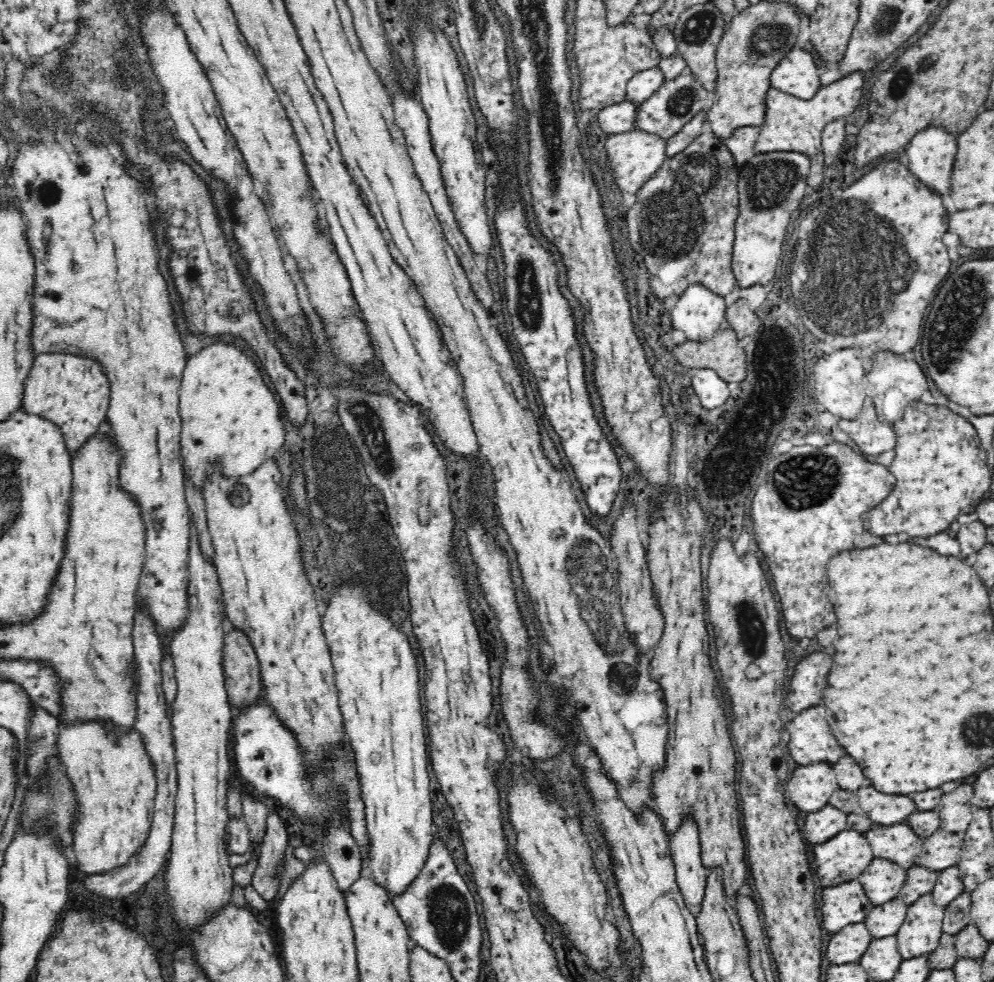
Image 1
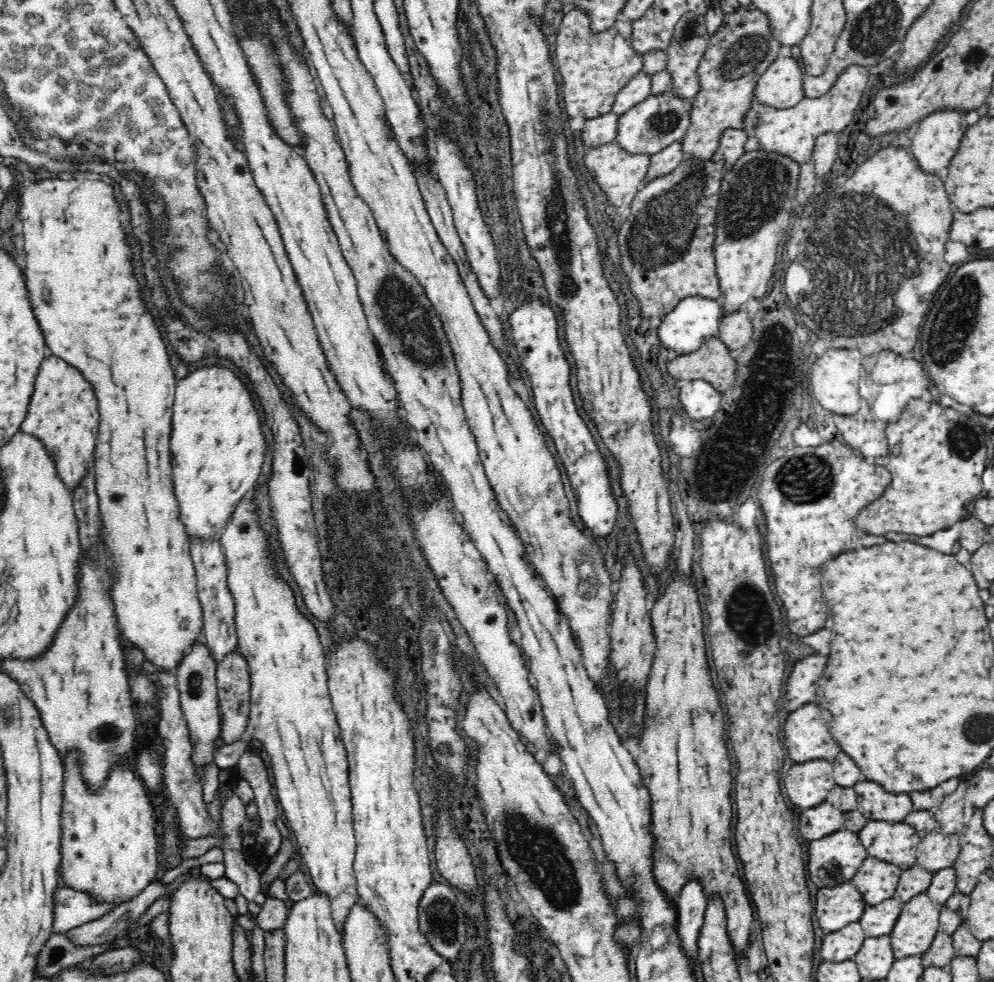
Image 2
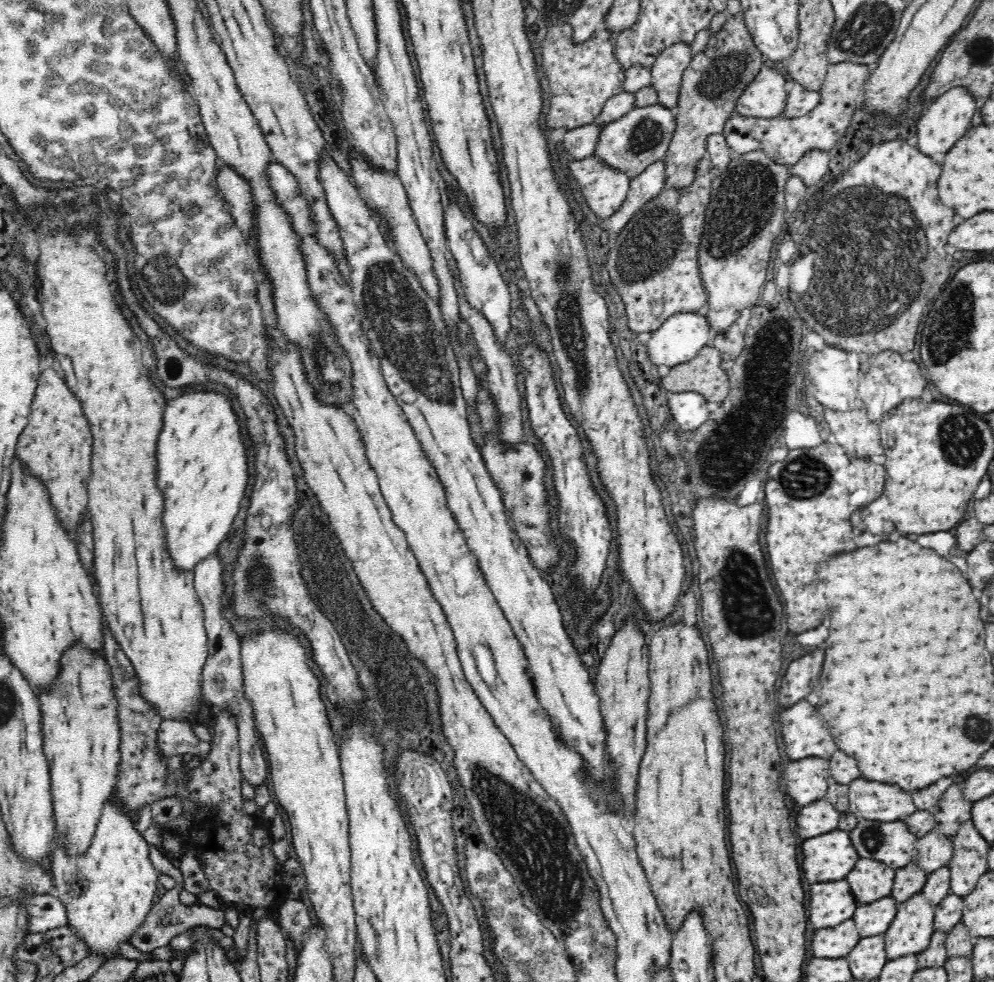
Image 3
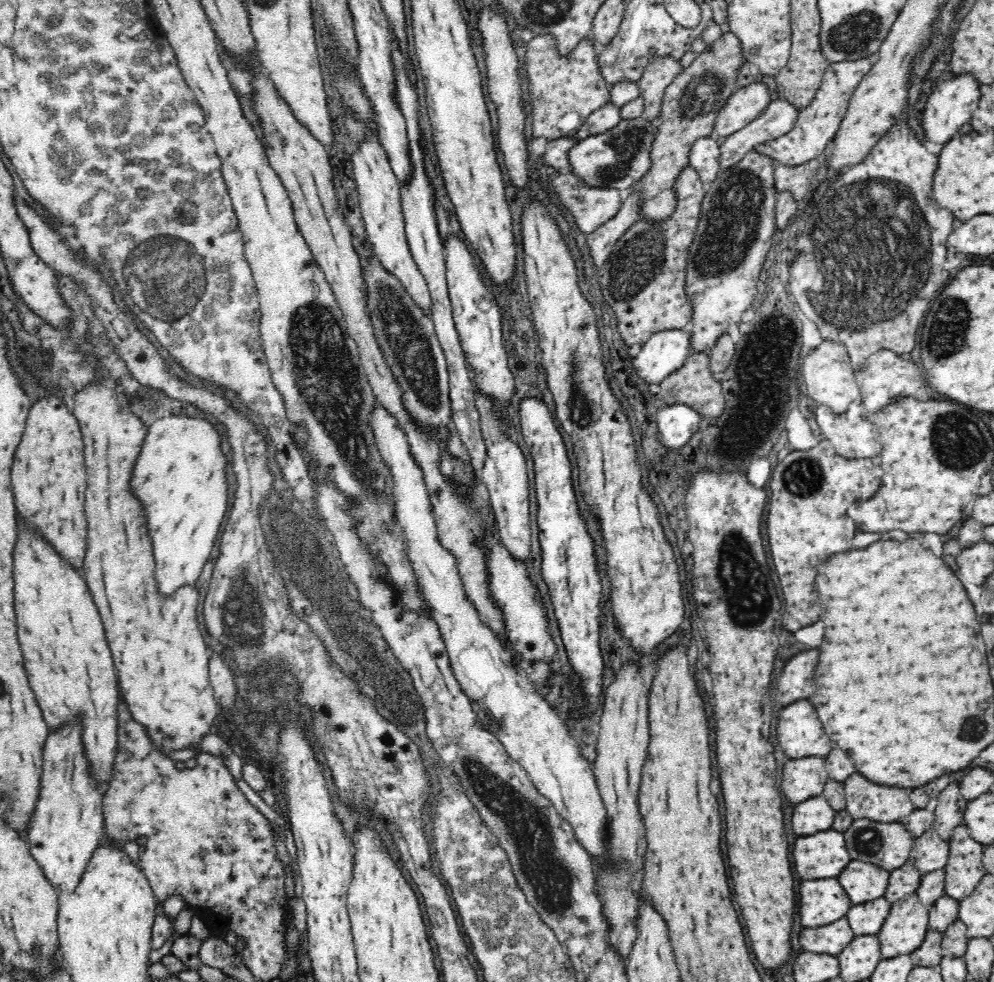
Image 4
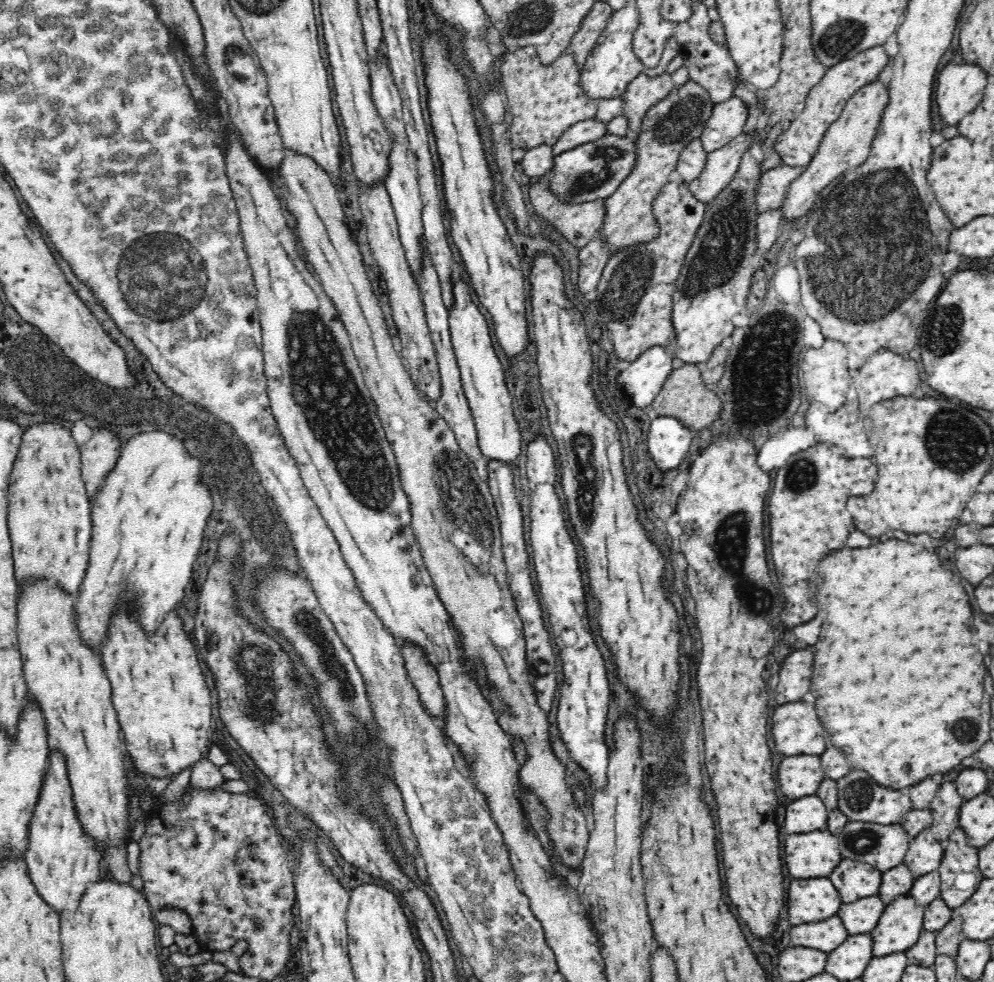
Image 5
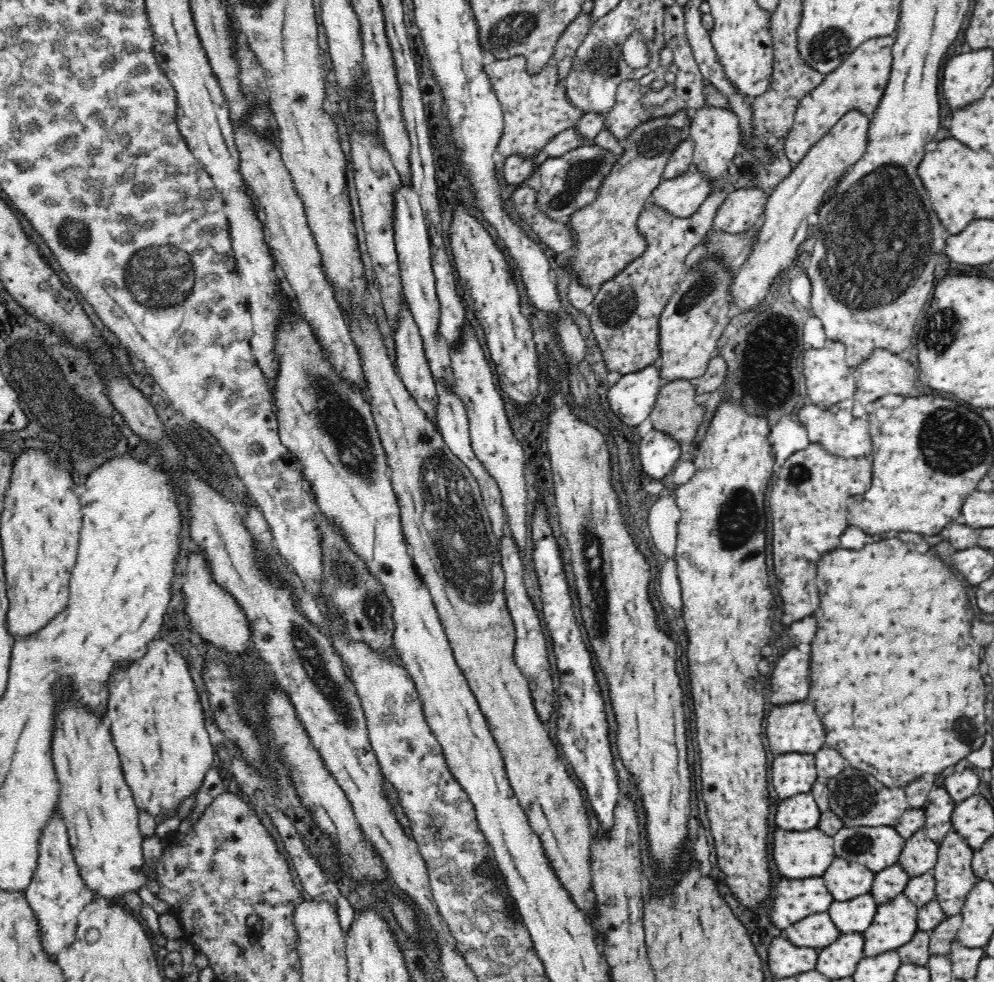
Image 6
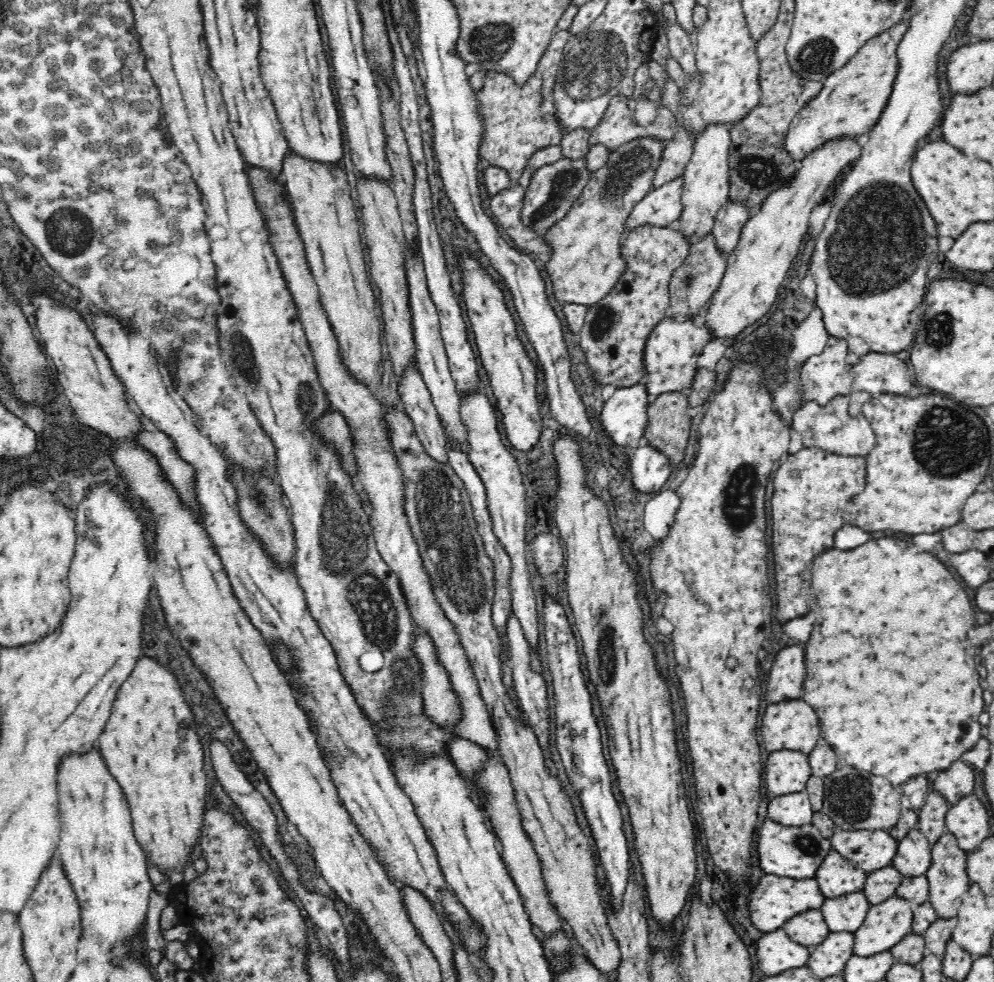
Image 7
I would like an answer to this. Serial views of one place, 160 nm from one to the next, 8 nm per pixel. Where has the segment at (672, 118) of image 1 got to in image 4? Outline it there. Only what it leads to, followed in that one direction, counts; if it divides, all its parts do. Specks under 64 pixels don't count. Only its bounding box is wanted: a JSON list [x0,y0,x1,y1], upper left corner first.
[568,116,656,193]

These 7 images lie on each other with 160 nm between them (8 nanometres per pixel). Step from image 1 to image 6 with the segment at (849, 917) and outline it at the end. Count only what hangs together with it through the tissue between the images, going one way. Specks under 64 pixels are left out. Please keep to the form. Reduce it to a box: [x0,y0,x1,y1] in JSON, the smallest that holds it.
[768,876,834,931]

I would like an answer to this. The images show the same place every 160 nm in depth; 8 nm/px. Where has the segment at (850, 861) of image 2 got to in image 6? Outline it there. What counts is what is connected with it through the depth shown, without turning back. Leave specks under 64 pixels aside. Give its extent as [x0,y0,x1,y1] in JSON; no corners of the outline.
[772,828,836,880]

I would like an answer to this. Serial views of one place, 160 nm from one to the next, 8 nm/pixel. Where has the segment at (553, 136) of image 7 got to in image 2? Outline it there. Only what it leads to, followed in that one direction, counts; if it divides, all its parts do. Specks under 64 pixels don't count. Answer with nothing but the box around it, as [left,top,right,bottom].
[554,8,643,120]

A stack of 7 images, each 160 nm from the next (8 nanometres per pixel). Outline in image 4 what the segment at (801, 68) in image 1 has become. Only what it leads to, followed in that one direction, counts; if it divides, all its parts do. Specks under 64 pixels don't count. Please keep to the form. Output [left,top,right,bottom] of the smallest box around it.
[712,81,770,138]

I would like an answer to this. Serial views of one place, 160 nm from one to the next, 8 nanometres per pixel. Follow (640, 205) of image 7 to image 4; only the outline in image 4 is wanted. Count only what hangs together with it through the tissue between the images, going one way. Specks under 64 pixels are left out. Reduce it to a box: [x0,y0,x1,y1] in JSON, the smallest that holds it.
[718,99,798,174]

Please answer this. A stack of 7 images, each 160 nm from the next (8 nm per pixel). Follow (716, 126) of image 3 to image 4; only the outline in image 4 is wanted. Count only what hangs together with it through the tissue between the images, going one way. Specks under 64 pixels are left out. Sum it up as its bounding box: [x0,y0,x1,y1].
[625,31,745,224]

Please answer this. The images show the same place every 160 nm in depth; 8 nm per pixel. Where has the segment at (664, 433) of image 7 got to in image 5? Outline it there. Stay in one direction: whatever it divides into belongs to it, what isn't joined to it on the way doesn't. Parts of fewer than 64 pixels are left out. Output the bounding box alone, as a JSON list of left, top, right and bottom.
[651,365,722,433]

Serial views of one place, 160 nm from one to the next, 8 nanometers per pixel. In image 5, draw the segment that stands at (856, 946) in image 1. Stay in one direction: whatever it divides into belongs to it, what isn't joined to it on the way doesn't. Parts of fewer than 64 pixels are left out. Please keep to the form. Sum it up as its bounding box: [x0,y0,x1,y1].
[789,916,849,953]

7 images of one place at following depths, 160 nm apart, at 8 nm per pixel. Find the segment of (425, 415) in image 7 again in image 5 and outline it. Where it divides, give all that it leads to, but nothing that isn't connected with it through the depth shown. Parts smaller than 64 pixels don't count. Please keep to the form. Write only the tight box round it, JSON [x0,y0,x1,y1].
[359,183,441,404]

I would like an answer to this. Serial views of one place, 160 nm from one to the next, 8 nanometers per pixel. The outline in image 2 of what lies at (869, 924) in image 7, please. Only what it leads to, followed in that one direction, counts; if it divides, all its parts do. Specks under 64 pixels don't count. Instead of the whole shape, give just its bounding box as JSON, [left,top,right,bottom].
[890,891,941,959]

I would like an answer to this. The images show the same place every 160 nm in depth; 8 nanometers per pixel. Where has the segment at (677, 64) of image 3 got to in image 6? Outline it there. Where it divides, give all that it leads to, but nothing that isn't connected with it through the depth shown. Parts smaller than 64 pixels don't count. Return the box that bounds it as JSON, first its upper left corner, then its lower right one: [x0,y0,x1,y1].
[602,81,683,140]

